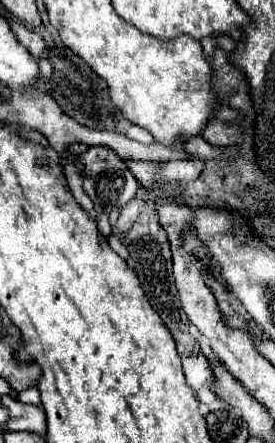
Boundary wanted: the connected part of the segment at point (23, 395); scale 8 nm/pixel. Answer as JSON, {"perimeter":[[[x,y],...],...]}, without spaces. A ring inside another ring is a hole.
{"perimeter":[[[28,387],[26,391],[20,391],[16,397],[20,403],[28,403],[28,405],[36,405],[40,407],[40,393],[36,387]]]}

